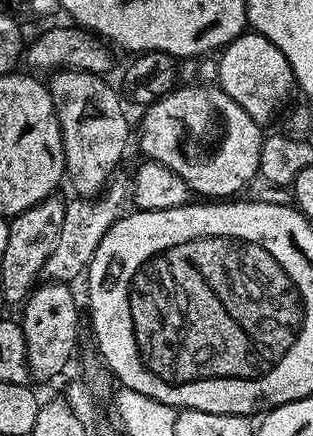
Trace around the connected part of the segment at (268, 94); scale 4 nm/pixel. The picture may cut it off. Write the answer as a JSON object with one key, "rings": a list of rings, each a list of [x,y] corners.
{"rings":[[[254,30],[244,31],[242,36],[232,40],[222,49],[219,60],[218,87],[223,89],[249,118],[263,126],[266,120],[271,120],[283,108],[283,103],[296,91],[295,75],[281,50],[269,42],[269,38],[259,35]]]}

